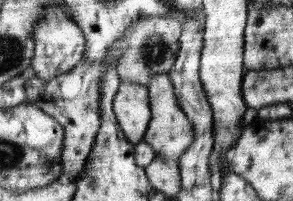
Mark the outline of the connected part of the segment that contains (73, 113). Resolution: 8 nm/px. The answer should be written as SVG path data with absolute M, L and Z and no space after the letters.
M128 29L120 34L120 38L110 46L108 57L102 62L80 62L76 68L62 73L50 81L44 82L34 72L28 71L29 79L26 79L24 88L26 88L26 103L40 107L40 110L46 111L52 118L56 119L66 132L64 134L63 146L63 164L62 176L60 182L76 182L79 175L85 168L87 158L89 157L94 138L98 133L100 123L100 81L108 69L108 65L114 61L117 64L118 59L124 53L124 39L128 35Z

